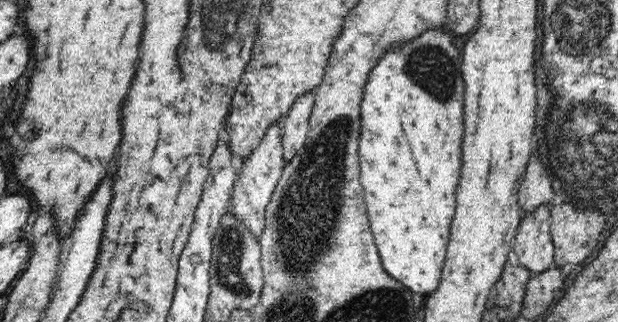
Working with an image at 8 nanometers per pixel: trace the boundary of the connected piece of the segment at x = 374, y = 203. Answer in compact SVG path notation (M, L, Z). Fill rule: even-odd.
M444 30L430 31L419 39L411 40L397 50L391 50L385 54L377 66L374 66L369 74L369 80L365 86L365 95L361 104L361 132L359 134L359 162L361 188L365 190L365 204L367 214L371 220L373 238L377 244L378 256L385 272L401 282L405 288L413 294L421 294L424 298L432 294L441 280L446 250L450 240L450 228L456 212L456 188L459 184L462 170L462 140L464 136L464 92L465 81L461 72L462 53L453 47L451 36Z

